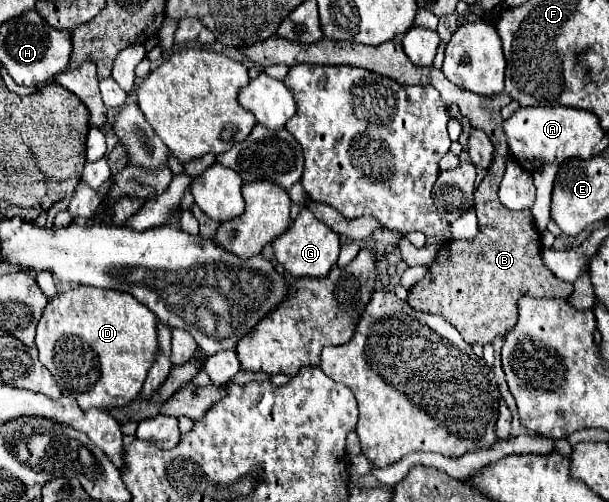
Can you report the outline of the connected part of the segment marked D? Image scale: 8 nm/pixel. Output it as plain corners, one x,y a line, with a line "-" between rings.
77,285
69,291
57,293
47,303
41,321
37,325
35,345
39,349
39,361
51,371
61,393
73,395
79,407
87,411
87,409
123,407
141,393
147,371
151,369
159,353
157,335
159,329
157,329
155,313
151,313
143,303
139,303
129,293

